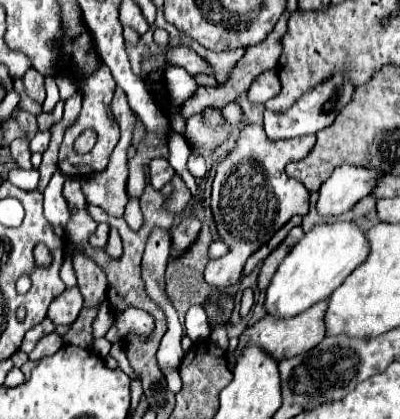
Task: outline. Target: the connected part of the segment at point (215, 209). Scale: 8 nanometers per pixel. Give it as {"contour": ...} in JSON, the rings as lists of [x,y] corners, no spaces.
{"contour":[[[246,125],[242,127],[234,151],[218,163],[216,177],[212,185],[212,213],[218,227],[218,233],[226,245],[230,245],[230,253],[220,259],[210,259],[204,271],[204,279],[216,287],[226,289],[238,283],[246,259],[260,249],[276,231],[286,225],[294,215],[306,217],[310,209],[310,193],[308,189],[286,175],[284,167],[292,161],[304,159],[308,151],[314,147],[316,137],[296,137],[286,141],[272,141],[264,133],[262,125]]]}

